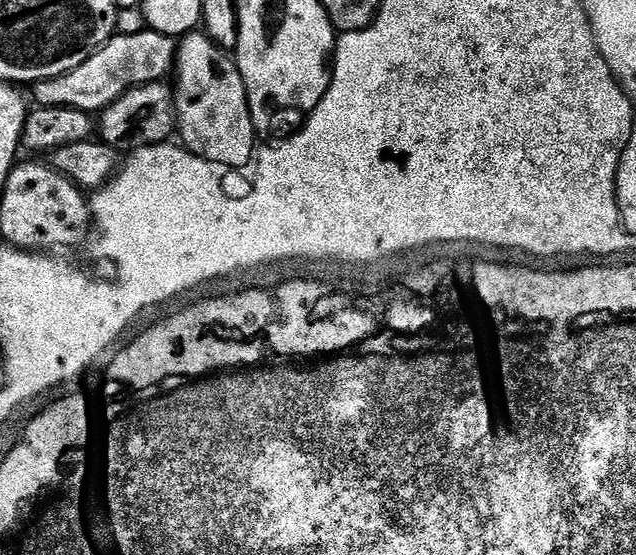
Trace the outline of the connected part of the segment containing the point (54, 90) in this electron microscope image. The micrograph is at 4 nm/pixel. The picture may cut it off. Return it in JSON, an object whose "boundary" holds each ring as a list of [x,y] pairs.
{"boundary":[[[152,30],[122,36],[115,34],[99,51],[91,54],[83,66],[75,66],[75,70],[67,74],[59,74],[50,80],[39,80],[32,85],[32,103],[42,108],[63,106],[100,114],[133,88],[164,81],[165,75],[174,71],[177,46],[178,41],[174,37]]]}

